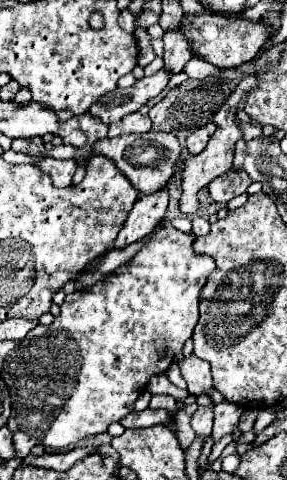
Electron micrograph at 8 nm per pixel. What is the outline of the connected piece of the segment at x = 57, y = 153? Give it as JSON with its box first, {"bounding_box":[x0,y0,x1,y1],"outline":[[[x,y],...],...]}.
{"bounding_box":[43,144,77,158],"outline":[[[61,144],[53,150],[43,149],[43,154],[49,154],[49,156],[55,156],[55,158],[73,158],[77,154],[77,148],[75,146],[67,146],[67,144]]]}

